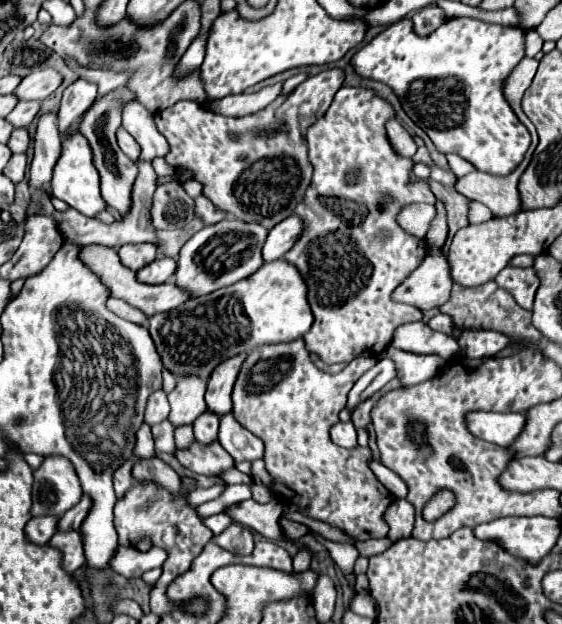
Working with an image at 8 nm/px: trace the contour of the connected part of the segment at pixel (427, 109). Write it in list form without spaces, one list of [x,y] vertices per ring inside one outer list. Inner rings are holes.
[[[404,18],[394,22],[382,34],[378,34],[370,44],[358,50],[352,58],[352,66],[364,78],[372,78],[388,84],[402,102],[406,114],[428,132],[436,148],[444,154],[458,154],[472,162],[478,170],[506,176],[516,170],[522,162],[528,146],[530,132],[516,118],[510,104],[502,94],[502,84],[516,64],[526,56],[524,52],[524,32],[516,26],[488,24],[478,18],[452,18],[446,20],[438,32],[432,32],[426,38],[416,36],[412,30],[412,20]]]

